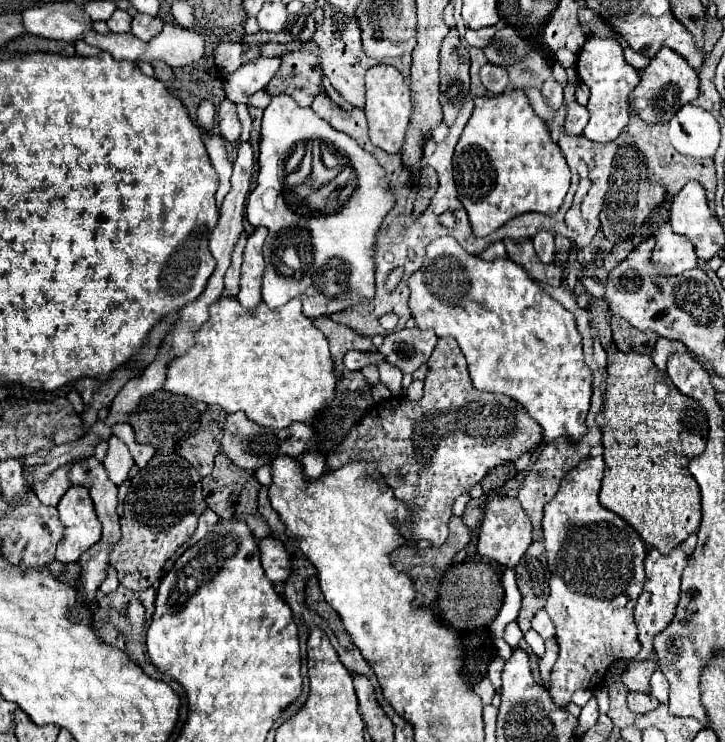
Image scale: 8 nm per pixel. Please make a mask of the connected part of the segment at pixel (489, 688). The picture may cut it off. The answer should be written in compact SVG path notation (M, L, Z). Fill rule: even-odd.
M483 678L479 684L473 686L473 692L481 698L483 706L487 706L487 704L491 704L491 698L493 698L493 694L495 694L495 688L493 688L493 684L489 682L489 678Z

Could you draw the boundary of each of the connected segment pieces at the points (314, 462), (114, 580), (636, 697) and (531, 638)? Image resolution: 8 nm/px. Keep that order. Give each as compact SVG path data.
M307 452L301 457L301 463L308 481L317 479L324 471L326 456L321 452Z
M110 567L107 572L107 578L105 578L104 582L101 584L100 589L105 594L111 594L111 592L113 592L117 586L119 586L117 572L113 567Z
M629 692L627 704L637 714L647 714L659 706L659 702L655 698L651 698L651 694L641 694L641 692Z
M529 630L529 632L525 632L525 640L527 640L527 644L531 646L531 650L535 652L535 656L541 656L543 652L545 652L545 646L543 646L543 638L535 632L535 630Z

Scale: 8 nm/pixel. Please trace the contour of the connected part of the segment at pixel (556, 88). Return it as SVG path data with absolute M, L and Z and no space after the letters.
M551 76L545 80L543 88L541 88L541 94L547 98L547 102L557 110L561 104L563 104L563 86Z

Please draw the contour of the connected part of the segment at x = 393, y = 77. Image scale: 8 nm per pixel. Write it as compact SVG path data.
M379 64L367 70L365 74L365 88L367 88L367 102L365 114L369 122L369 138L375 146L389 154L399 154L405 144L405 132L411 122L413 114L413 90L405 82L403 74L387 64Z

